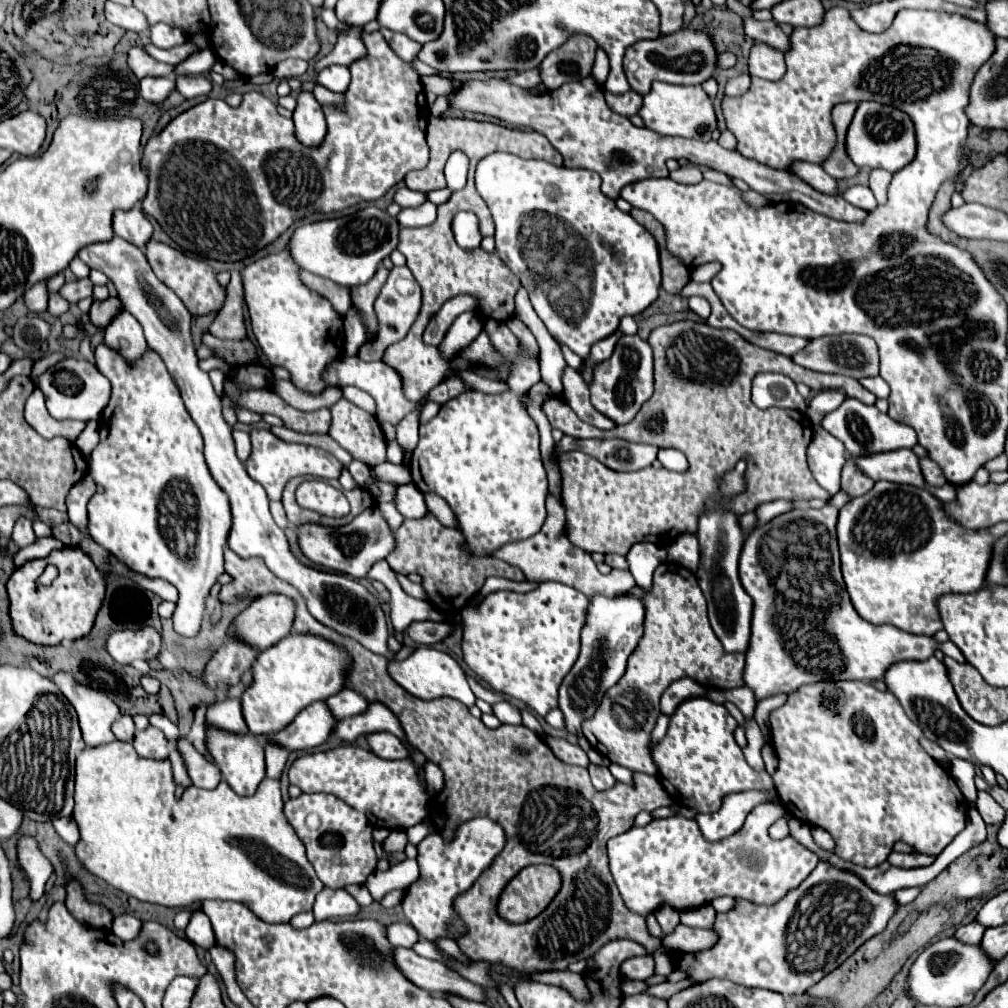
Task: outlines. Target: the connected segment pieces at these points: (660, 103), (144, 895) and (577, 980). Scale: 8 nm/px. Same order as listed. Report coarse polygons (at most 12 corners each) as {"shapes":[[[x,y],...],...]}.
{"shapes":[[[655,82],[639,116],[663,136],[711,140],[703,86]],[[77,756],[83,868],[127,896],[245,904],[323,884],[277,780],[175,798],[169,760]],[[537,972],[533,980],[565,988],[575,1000],[589,1000],[583,974]]]}

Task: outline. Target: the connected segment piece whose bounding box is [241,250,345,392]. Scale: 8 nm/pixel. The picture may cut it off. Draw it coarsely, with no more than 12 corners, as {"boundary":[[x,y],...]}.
{"boundary":[[287,250],[241,274],[251,332],[307,392],[343,352],[343,320]]}

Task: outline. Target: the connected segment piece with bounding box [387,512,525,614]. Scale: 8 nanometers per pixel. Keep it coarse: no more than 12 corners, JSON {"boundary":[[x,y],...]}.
{"boundary":[[431,512],[395,532],[389,566],[417,572],[443,614],[489,576],[525,580],[493,556],[463,552],[461,532]]}

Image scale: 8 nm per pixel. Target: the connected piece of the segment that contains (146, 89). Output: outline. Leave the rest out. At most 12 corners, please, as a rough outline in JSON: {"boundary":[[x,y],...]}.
{"boundary":[[143,78],[141,96],[163,102],[173,88],[173,78]]}

